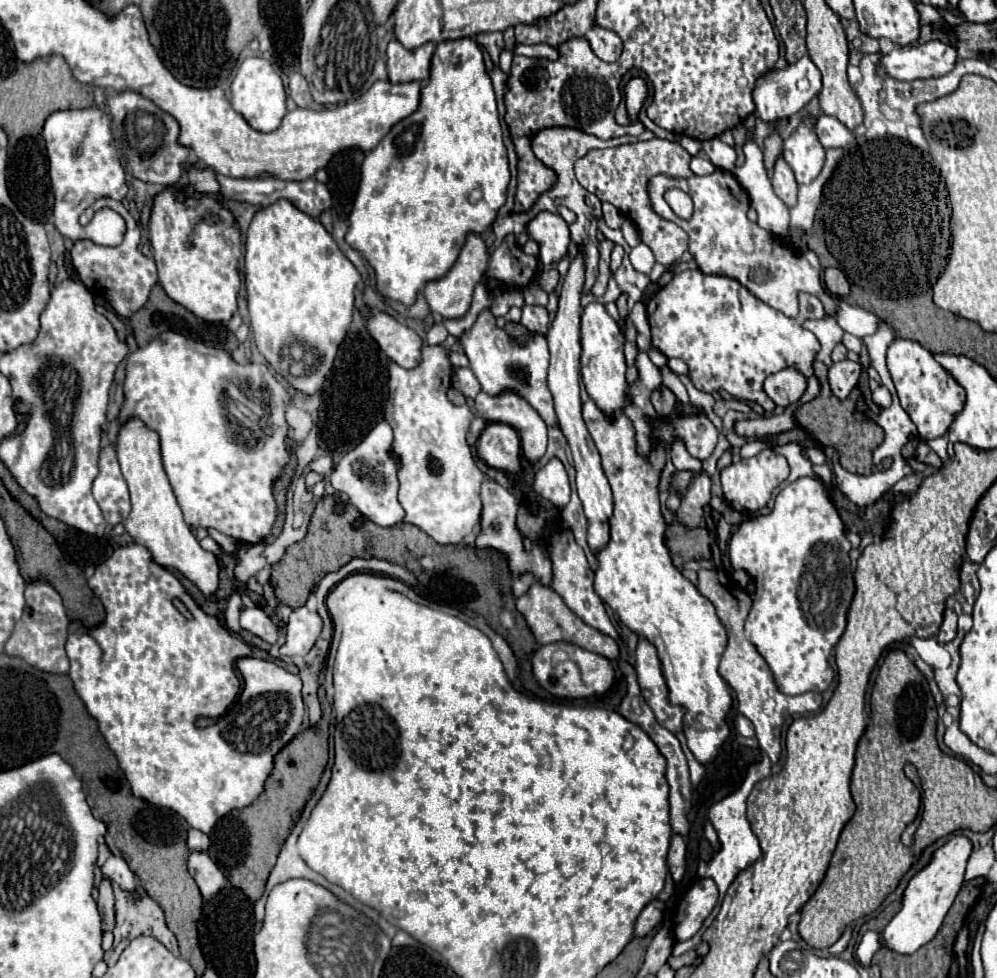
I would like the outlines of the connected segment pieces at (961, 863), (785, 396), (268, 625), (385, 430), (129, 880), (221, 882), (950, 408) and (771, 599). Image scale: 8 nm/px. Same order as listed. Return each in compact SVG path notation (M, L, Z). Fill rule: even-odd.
M955 835L953 839L949 839L943 847L939 847L931 855L929 863L919 873L913 875L913 879L909 881L909 885L901 897L901 909L897 911L897 915L889 921L889 925L883 931L883 937L893 951L915 953L919 947L923 947L925 943L929 943L935 937L951 903L955 901L955 897L963 885L965 867L967 867L971 853L973 853L971 839L965 835Z
M787 367L783 371L769 375L763 383L763 389L775 405L785 407L785 405L797 403L801 399L801 395L805 393L805 381L807 379L799 371Z
M247 607L241 613L241 627L267 643L277 641L277 625L259 607Z
M381 421L379 425L375 425L371 429L369 437L365 437L365 441L361 441L361 445L351 449L337 463L337 467L331 475L331 485L335 487L335 491L341 491L341 499L351 501L367 519L371 519L373 523L377 523L381 527L397 525L403 519L403 509L397 501L397 475L395 475L399 463L397 461L393 463L387 455L391 441L393 441L393 431L385 421ZM361 465L369 467L371 473L359 475Z
M111 855L111 857L107 859L107 863L101 867L101 871L103 871L105 877L109 877L111 881L115 881L123 891L133 893L133 891L137 889L137 877L135 877L135 873L129 869L129 865L125 863L123 857Z
M191 851L189 853L189 873L197 881L205 899L211 899L219 889L225 887L225 875L211 861L207 851L197 851L197 853Z
M895 339L887 349L887 367L893 377L901 407L915 423L919 435L927 441L947 435L955 415L961 413L961 405L965 405L965 389L961 389L961 385L949 377L949 371L937 365L933 353L917 341Z
M799 477L789 483L775 497L771 513L741 523L731 535L729 557L733 569L743 569L757 581L757 595L745 621L745 635L767 661L777 689L785 695L823 693L833 683L829 659L847 627L847 611L855 597L849 551L851 543L845 533L845 523L831 501L827 485L817 477Z

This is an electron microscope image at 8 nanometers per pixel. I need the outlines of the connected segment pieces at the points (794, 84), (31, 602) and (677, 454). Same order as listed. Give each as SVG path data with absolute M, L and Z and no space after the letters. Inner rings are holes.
M801 57L799 61L783 67L783 69L769 69L753 87L753 103L755 103L755 117L775 125L777 121L789 119L791 115L799 113L821 89L821 73L809 57Z
M33 581L25 587L25 599L27 607L23 611L23 617L15 623L15 629L5 645L5 653L19 657L31 667L47 673L67 673L69 659L65 653L65 639L69 617L65 613L61 595L53 589L53 585L49 585L49 581Z
M675 441L671 445L671 461L677 471L693 471L693 473L701 471L701 461L687 453L683 441Z

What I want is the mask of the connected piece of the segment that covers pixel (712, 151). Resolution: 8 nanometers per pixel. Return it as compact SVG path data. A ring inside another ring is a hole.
M719 137L703 141L703 151L707 153L707 157L709 157L717 167L721 167L721 169L725 169L725 171L733 171L733 169L735 169L737 153L735 153L733 147L729 147L727 143L723 143Z

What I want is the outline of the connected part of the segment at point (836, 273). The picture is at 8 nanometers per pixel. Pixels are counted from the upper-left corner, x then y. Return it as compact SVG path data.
M827 267L825 269L825 287L831 295L835 295L839 299L849 295L849 281L843 275L843 271L837 269L837 267Z

